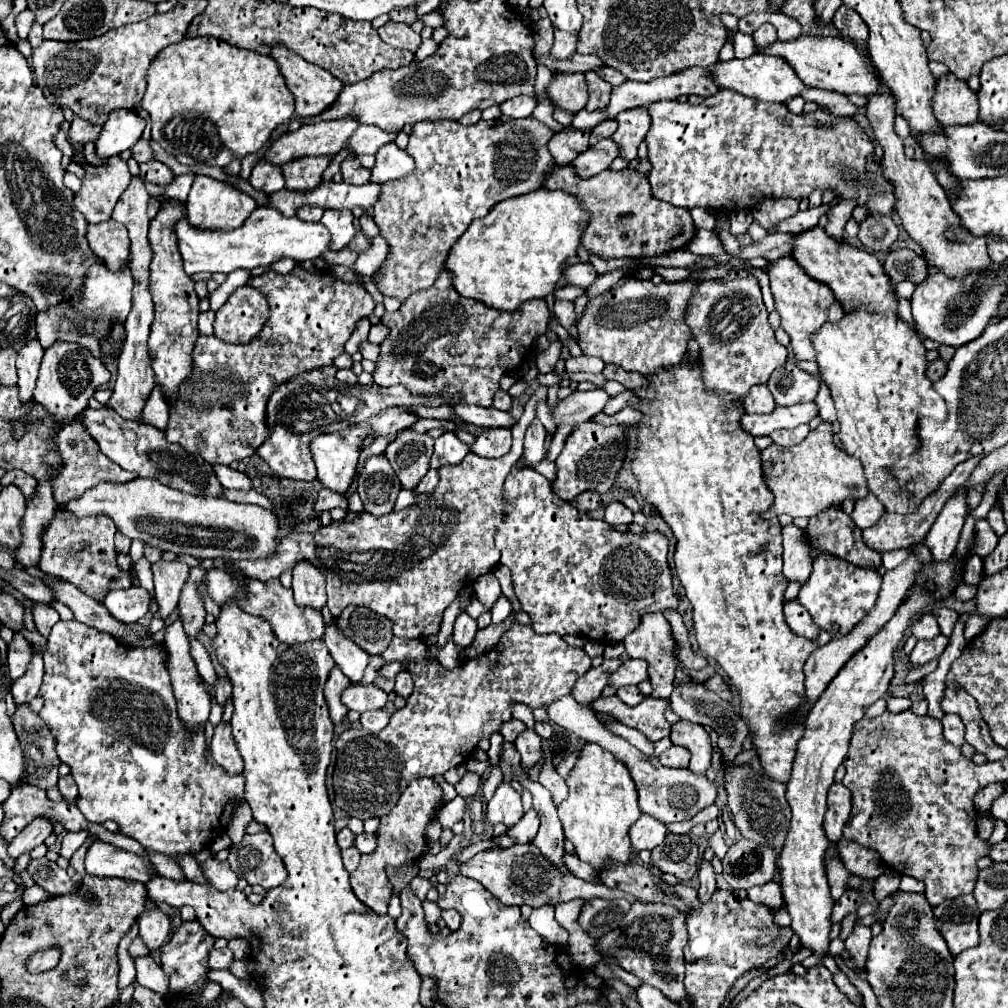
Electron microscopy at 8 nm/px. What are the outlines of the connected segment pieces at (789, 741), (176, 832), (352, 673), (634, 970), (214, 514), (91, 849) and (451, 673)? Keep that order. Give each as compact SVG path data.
M682 362L672 370L648 376L648 380L652 382L648 390L636 390L646 400L646 404L638 406L644 418L640 420L638 448L632 462L632 472L640 480L638 490L648 504L658 508L676 536L674 564L694 610L694 630L702 654L714 658L738 690L740 716L750 728L752 748L764 774L786 784L796 742L804 732L804 710L808 710L804 660L812 650L828 644L830 634L820 632L816 640L804 640L784 622L782 606L788 580L782 574L782 526L777 517L764 520L760 516L772 506L774 496L762 478L760 450L754 446L754 438L740 428L744 408L732 408L728 396L710 394L704 388L698 366L690 368Z
M60 620L54 624L50 636L48 636L48 646L44 650L44 684L40 688L40 694L44 698L44 706L40 710L40 718L48 724L50 732L56 738L56 752L60 756L62 762L66 762L72 768L72 776L78 784L78 808L80 812L86 816L88 822L106 822L106 820L114 820L120 826L120 834L130 836L134 840L138 840L144 848L164 854L172 860L178 860L178 856L194 856L198 852L202 852L204 848L210 846L212 838L226 830L236 806L244 802L244 774L228 774L224 772L224 768L220 768L220 764L216 764L212 760L212 754L206 754L208 750L208 742L206 742L206 734L204 728L200 728L200 732L196 732L196 736L192 736L192 740L184 740L184 724L180 724L180 716L176 712L176 700L172 694L172 684L170 684L170 676L166 672L166 660L164 660L164 648L160 644L150 646L150 648L132 648L120 640L116 640L114 636L108 636L106 632L96 632L96 628L88 628L86 624L80 624L78 620Z
M330 624L322 638L324 638L324 644L328 646L336 666L352 682L360 682L364 676L364 670L368 666L368 654L360 646L356 646L348 638L344 638L342 632L336 628L336 624Z
M634 902L630 912L620 922L620 928L608 932L596 940L596 952L606 960L616 960L618 966L640 978L644 984L658 988L666 998L674 1002L682 1000L684 994L684 954L682 948L688 940L686 918L676 908L666 904L644 904Z
M136 478L126 484L102 482L80 498L66 504L76 516L106 514L114 518L116 528L132 538L142 540L164 552L190 554L194 558L228 558L228 560L266 560L276 552L280 520L274 512L252 504L236 504L224 498L204 498L174 490L160 480Z
M92 840L86 852L86 872L96 878L130 878L146 884L152 876L146 862L108 842Z
M514 624L490 652L472 660L466 658L454 670L442 668L436 660L424 660L424 654L426 644L422 640L394 638L390 646L382 652L382 658L386 662L416 660L416 664L410 664L408 668L414 678L414 692L406 698L406 706L392 714L390 724L384 730L372 734L364 728L350 728L342 732L336 740L338 758L334 766L334 804L342 808L348 816L366 820L388 814L396 806L398 796L412 780L422 776L442 776L446 770L462 764L466 756L476 748L480 738L498 732L500 724L512 718L512 702L526 702L530 708L550 704L558 696L570 694L572 684L576 684L576 680L592 668L592 658L582 648L568 646L558 634L536 634L530 626L520 624Z

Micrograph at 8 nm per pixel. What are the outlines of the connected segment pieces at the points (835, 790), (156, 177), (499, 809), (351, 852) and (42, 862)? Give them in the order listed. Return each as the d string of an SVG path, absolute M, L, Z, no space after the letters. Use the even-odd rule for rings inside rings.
M832 784L828 790L828 812L824 816L824 830L830 842L838 842L842 838L842 830L852 812L850 792L844 784Z
M148 160L148 162L140 164L140 174L142 174L148 182L162 184L162 186L166 186L166 184L170 184L170 182L174 180L172 170L170 170L166 164L158 162L158 160Z
M502 782L492 800L488 802L488 810L486 810L486 820L496 826L496 824L506 824L508 828L512 828L514 824L520 822L520 818L524 816L522 810L522 802L520 802L520 794L506 782Z
M352 846L352 848L346 848L342 850L342 860L344 860L344 866L348 872L352 872L356 866L358 866L358 860L360 860L360 852Z
M34 858L28 864L28 874L34 878L34 882L38 886L42 886L46 892L50 892L52 896L56 894L70 894L76 892L80 886L76 882L72 882L66 874L66 870L62 870L56 862L48 860L48 858Z

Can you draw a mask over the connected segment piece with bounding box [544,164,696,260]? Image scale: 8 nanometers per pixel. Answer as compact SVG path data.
M554 164L546 176L544 188L548 190L564 190L582 200L584 208L592 212L594 230L586 230L582 236L582 246L604 260L612 258L646 258L674 252L692 240L696 228L690 218L690 210L676 208L668 202L652 198L652 190L648 184L648 176L638 170L620 170L614 172L606 168L598 176L588 180L576 176L572 164L558 166Z

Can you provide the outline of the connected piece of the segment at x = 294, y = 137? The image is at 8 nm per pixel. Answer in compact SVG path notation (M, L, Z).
M354 116L330 120L330 122L318 122L318 124L302 124L296 132L284 132L278 140L274 140L258 162L270 162L274 166L284 166L284 164L304 158L304 156L334 156L348 144L352 132L356 132L358 126L360 126L360 122Z

